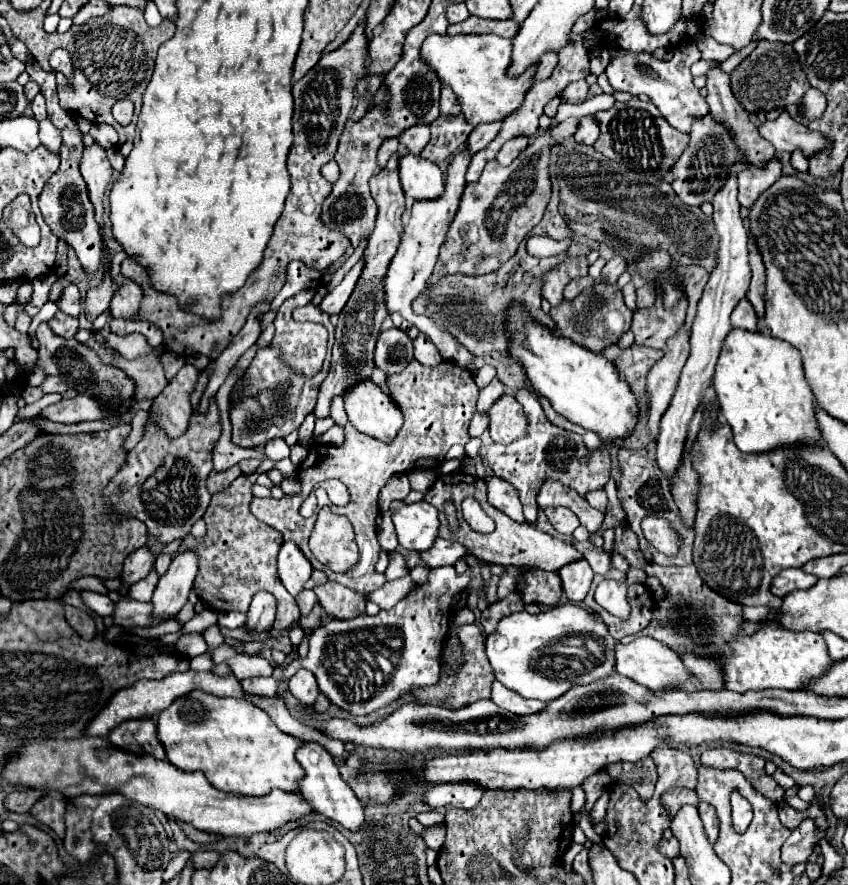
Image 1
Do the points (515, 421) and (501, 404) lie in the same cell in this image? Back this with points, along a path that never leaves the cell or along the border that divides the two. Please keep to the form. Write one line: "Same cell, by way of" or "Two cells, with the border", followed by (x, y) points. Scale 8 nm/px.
Same cell, by way of (507, 411)

